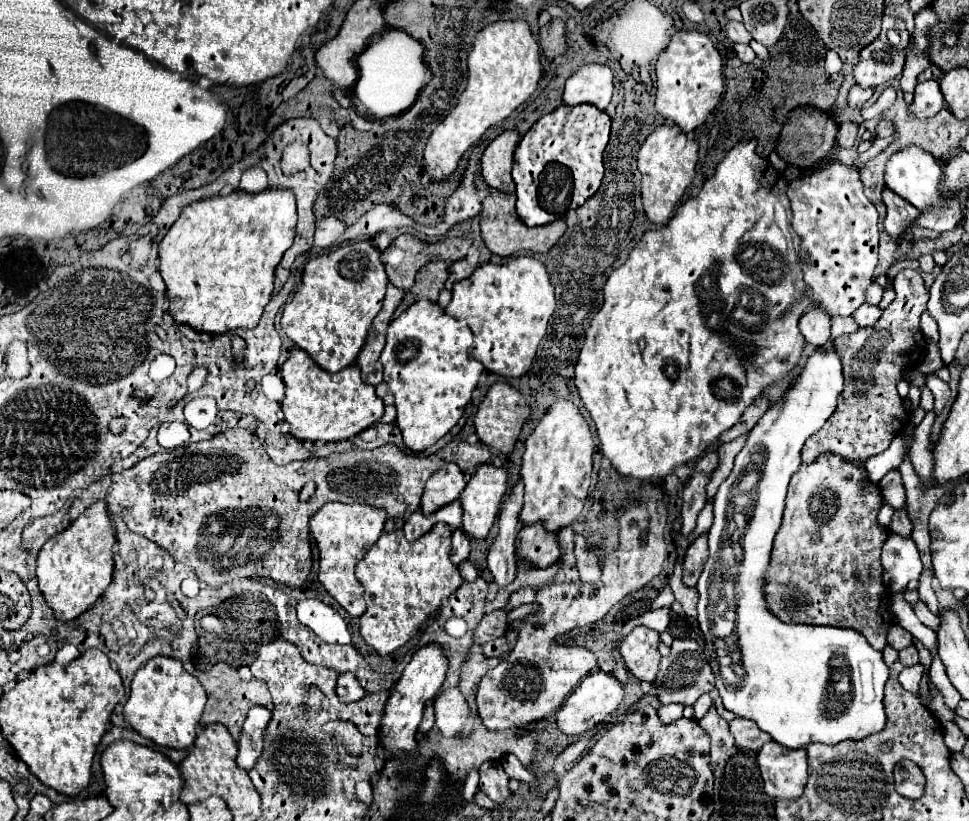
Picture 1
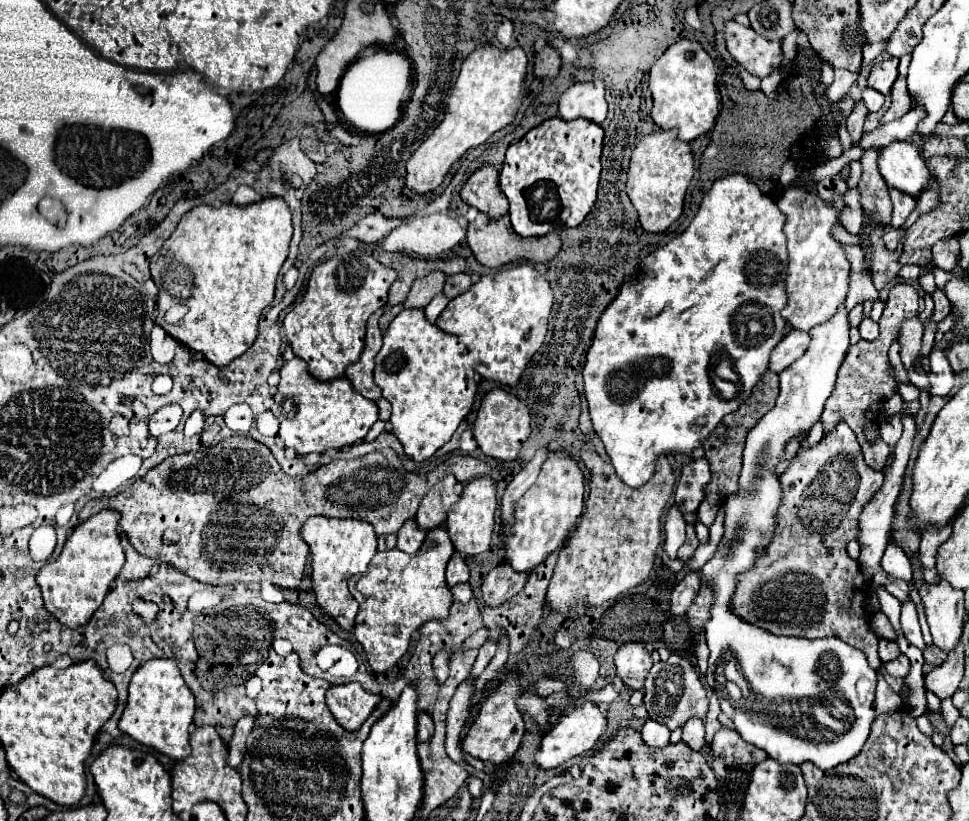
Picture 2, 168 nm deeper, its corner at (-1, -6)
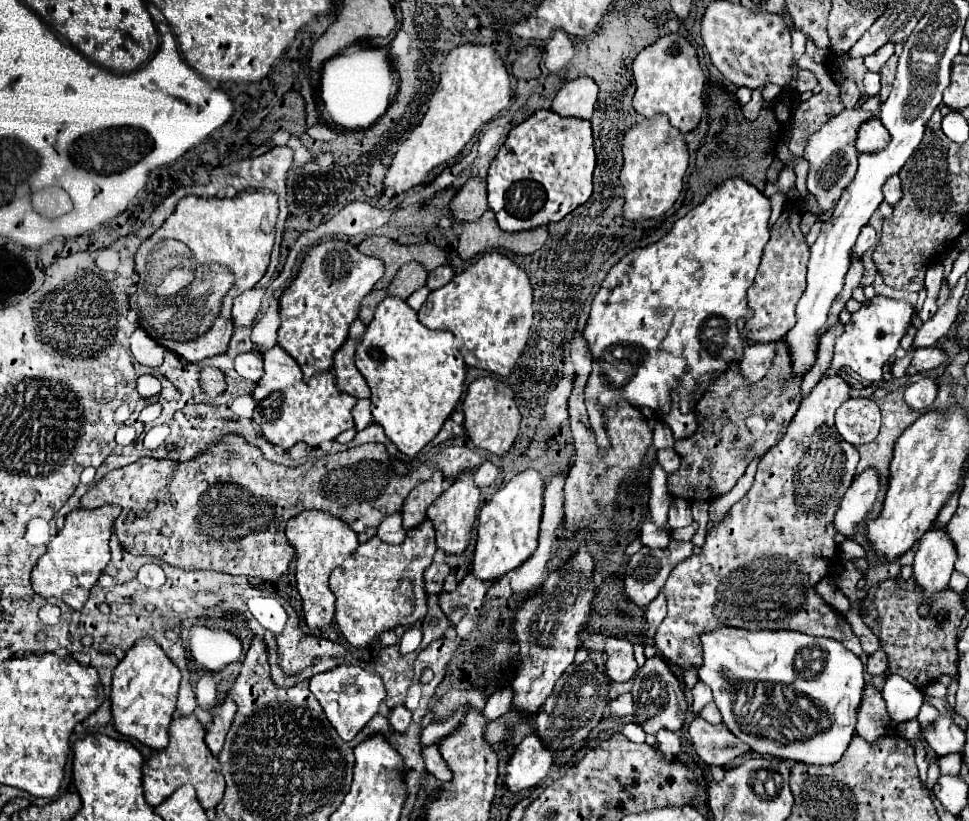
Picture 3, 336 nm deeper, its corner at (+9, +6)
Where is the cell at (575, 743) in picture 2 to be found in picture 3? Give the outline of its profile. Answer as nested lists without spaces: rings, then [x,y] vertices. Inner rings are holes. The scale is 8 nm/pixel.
[[[530,734],[516,746],[506,768],[504,784],[512,794],[530,790],[548,774],[550,766],[552,752],[542,744],[536,734]]]

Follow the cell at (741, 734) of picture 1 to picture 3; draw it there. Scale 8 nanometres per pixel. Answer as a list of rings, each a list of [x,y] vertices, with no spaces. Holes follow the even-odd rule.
[[[698,716],[690,722],[688,732],[696,754],[706,766],[726,766],[736,756],[750,750],[742,740],[730,734],[730,730],[726,730],[724,724],[714,726]]]

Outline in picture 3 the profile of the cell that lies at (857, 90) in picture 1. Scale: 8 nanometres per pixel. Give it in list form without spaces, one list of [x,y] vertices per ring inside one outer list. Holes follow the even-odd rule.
[[[866,72],[864,76],[864,88],[868,96],[874,96],[880,92],[880,74],[878,72]]]

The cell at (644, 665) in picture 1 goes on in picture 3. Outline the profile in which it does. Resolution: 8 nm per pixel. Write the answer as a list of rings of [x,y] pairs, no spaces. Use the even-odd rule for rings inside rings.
[[[608,638],[604,646],[604,666],[612,682],[628,682],[636,674],[632,644],[624,638]]]

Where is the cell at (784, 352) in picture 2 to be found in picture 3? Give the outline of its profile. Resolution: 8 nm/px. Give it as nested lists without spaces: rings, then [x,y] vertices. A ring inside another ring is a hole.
[[[770,342],[770,346],[748,346],[744,350],[742,360],[738,362],[738,370],[744,378],[744,384],[754,384],[766,376],[776,354],[774,346],[776,344]]]

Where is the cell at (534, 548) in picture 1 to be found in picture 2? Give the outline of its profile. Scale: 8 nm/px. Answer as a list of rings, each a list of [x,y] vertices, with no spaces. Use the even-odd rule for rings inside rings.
[[[506,562],[498,564],[484,578],[484,584],[482,584],[484,602],[488,606],[500,606],[502,602],[510,600],[526,586],[528,576],[530,576],[530,572],[518,572],[518,570],[510,568]]]

